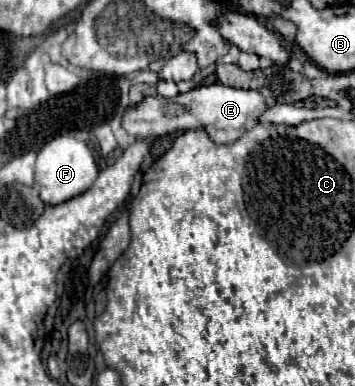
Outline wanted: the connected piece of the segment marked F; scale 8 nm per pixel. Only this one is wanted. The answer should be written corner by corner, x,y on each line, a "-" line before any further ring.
58,135
50,139
40,151
36,159
36,187
40,189
40,199
46,205
58,205
68,201
82,191
86,191
98,175
98,167
88,145
72,135

